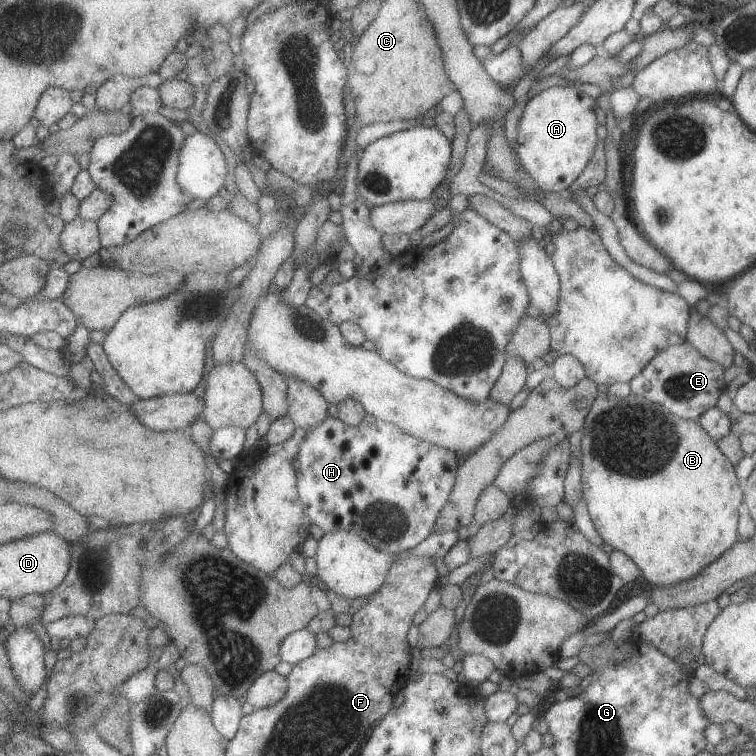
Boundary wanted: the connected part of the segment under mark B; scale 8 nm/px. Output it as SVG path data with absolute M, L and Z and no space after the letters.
M610 392L600 393L593 402L585 424L581 429L581 485L583 496L592 517L594 526L606 544L616 551L622 551L629 556L642 571L642 575L652 586L663 587L685 581L696 576L705 566L718 560L733 544L739 540L738 507L743 503L743 483L737 477L735 466L720 450L717 442L704 430L696 420L683 419L672 414L659 404L654 404L640 395L630 394L627 397L616 397Z

